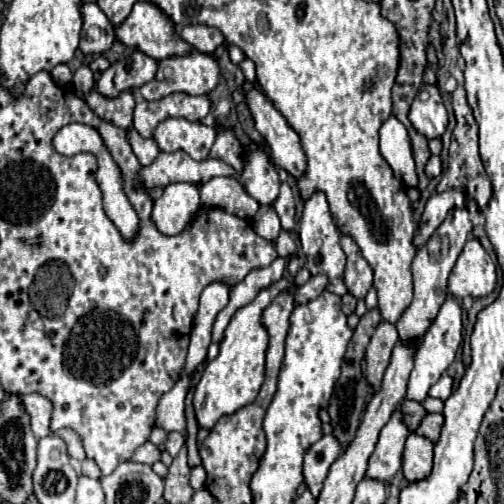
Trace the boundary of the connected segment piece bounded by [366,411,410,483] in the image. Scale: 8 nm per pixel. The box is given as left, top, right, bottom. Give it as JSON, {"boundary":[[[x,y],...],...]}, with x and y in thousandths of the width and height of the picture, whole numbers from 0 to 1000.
{"boundary":[[[786,815],[754,855],[746,891],[730,915],[726,950],[746,950],[746,954],[770,958],[778,950],[778,942],[786,942],[794,935],[798,891],[802,891],[810,863],[813,863],[813,855],[802,847],[794,815]]]}

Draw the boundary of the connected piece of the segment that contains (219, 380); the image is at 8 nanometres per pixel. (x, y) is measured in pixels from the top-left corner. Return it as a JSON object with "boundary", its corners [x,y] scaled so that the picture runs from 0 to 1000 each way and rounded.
{"boundary":[[[560,550],[556,558],[540,562],[536,569],[516,573],[504,597],[476,609],[460,625],[460,633],[444,657],[444,673],[437,677],[437,700],[425,716],[409,720],[401,752],[385,776],[385,815],[389,815],[389,831],[393,831],[397,847],[421,851],[425,839],[440,823],[456,823],[456,819],[472,815],[476,808],[500,800],[500,792],[508,792],[508,784],[524,760],[524,708],[528,708],[528,692],[532,692],[532,657],[516,633],[520,633],[524,613],[540,601],[540,593],[548,585],[556,585],[560,577],[575,577],[575,573],[583,573],[583,562]]]}

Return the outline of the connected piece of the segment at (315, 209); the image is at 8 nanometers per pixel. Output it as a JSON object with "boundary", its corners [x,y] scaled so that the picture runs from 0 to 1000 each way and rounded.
{"boundary":[[[627,383],[603,403],[603,427],[599,427],[599,438],[595,438],[591,470],[595,470],[595,482],[599,482],[599,498],[607,502],[607,526],[611,526],[619,546],[643,542],[655,558],[679,550],[683,526],[687,526],[687,506],[675,490],[675,458],[667,454],[667,446],[659,438],[643,383]]]}

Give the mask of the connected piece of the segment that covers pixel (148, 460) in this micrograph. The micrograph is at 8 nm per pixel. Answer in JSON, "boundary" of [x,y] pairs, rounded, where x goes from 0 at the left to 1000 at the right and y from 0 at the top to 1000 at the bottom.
{"boundary":[[[290,875],[278,891],[270,891],[270,899],[266,899],[266,915],[274,915],[274,919],[290,919],[290,923],[302,923],[302,919],[310,919],[313,911],[317,911],[317,891],[306,883],[306,879],[298,879],[298,875]]]}

